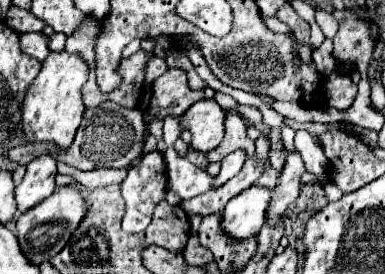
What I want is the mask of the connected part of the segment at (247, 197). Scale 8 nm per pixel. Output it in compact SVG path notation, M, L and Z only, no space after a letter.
M250 185L248 189L244 189L226 203L224 231L236 239L258 235L266 219L268 203L270 203L270 189L262 185Z

